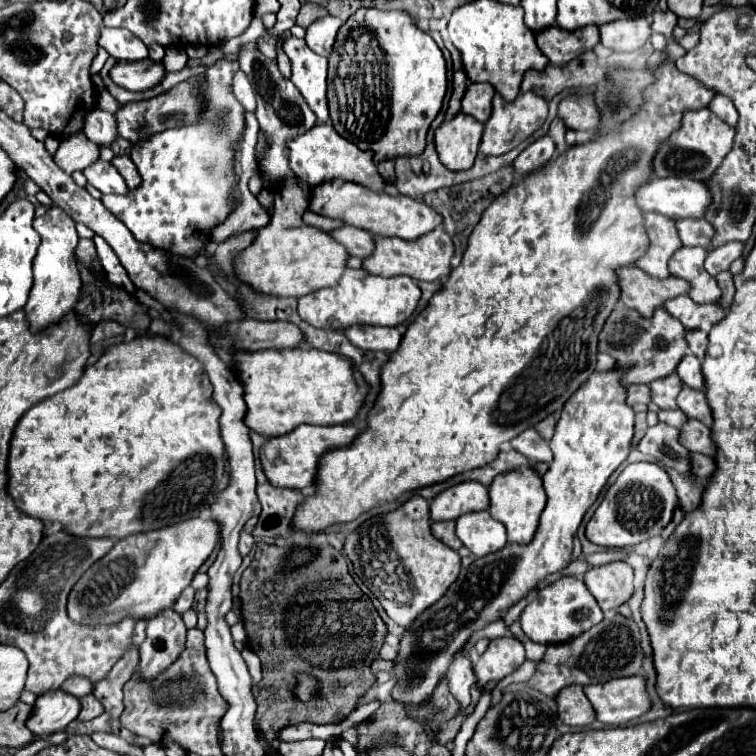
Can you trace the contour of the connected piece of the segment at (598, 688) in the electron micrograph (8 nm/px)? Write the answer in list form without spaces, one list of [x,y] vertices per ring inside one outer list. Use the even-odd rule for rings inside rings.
[[[642,676],[614,678],[604,684],[584,686],[596,720],[608,726],[624,726],[650,710],[650,698]]]

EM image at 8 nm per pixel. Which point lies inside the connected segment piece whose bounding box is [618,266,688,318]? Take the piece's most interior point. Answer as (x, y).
(637, 290)

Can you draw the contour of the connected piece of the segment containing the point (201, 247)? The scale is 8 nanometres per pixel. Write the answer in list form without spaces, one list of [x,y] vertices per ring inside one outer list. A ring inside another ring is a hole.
[[[220,60],[206,68],[198,94],[202,98],[202,110],[194,126],[170,128],[132,144],[130,158],[140,170],[140,186],[122,196],[102,196],[102,204],[126,224],[138,242],[194,260],[202,252],[208,252],[212,230],[240,204],[234,178],[246,110],[232,92],[232,78],[236,72],[238,60]],[[232,196],[236,198],[234,202],[230,202]]]

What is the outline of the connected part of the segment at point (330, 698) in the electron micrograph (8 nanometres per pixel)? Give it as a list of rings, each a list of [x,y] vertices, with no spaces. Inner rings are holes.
[[[322,542],[316,546],[316,558],[302,568],[288,568],[286,556],[290,548],[278,548],[268,544],[258,544],[252,564],[244,570],[240,580],[240,602],[242,602],[242,620],[248,632],[248,646],[258,654],[262,662],[262,680],[252,688],[258,712],[256,712],[256,730],[258,732],[280,732],[284,720],[270,716],[308,716],[308,722],[330,724],[340,716],[356,708],[358,698],[376,682],[376,676],[370,670],[370,664],[376,660],[378,650],[384,644],[386,624],[378,616],[372,600],[368,600],[362,590],[356,586],[348,572],[348,562],[342,552],[334,550],[330,544]],[[310,672],[320,680],[320,700],[312,704],[302,704],[292,698],[294,674]]]

